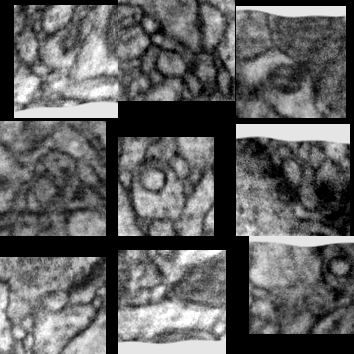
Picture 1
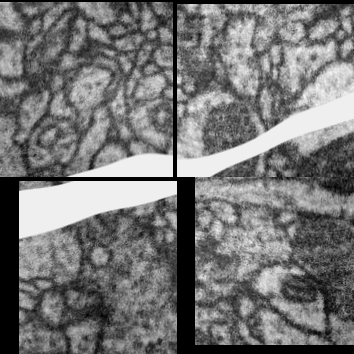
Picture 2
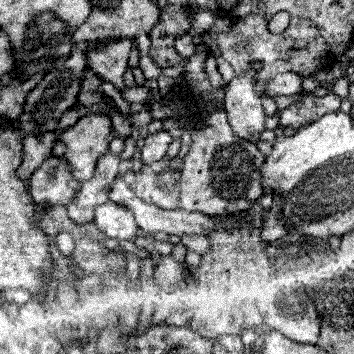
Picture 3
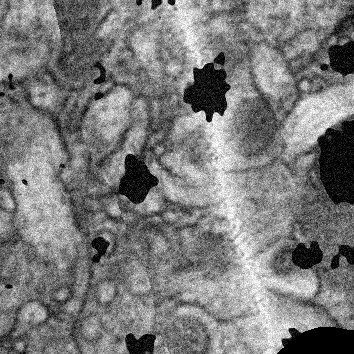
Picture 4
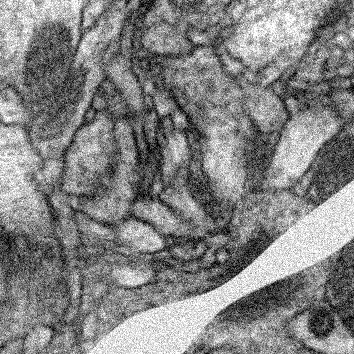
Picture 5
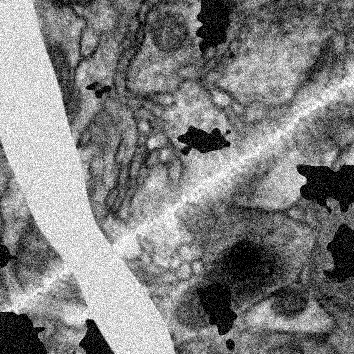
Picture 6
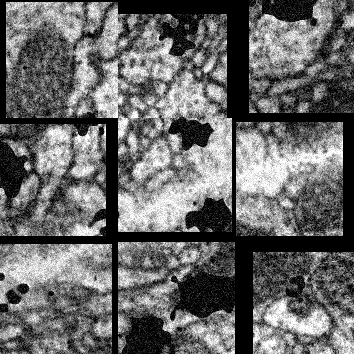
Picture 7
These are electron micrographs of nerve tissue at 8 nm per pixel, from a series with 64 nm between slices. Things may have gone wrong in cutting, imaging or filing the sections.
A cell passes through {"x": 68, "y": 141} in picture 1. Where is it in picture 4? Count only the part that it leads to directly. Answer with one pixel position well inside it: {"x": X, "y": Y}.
{"x": 146, "y": 41}

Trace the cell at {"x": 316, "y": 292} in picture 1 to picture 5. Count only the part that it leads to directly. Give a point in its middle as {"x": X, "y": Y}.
{"x": 0, "y": 159}

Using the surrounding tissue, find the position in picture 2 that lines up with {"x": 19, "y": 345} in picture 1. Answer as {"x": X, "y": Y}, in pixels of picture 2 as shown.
{"x": 264, "y": 78}

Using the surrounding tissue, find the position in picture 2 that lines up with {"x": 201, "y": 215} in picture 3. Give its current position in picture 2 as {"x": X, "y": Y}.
{"x": 223, "y": 181}

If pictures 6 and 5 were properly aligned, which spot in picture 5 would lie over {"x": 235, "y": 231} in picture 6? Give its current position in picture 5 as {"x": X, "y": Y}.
{"x": 252, "y": 216}

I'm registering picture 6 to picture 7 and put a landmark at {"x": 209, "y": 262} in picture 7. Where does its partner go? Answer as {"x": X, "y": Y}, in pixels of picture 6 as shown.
{"x": 201, "y": 278}

